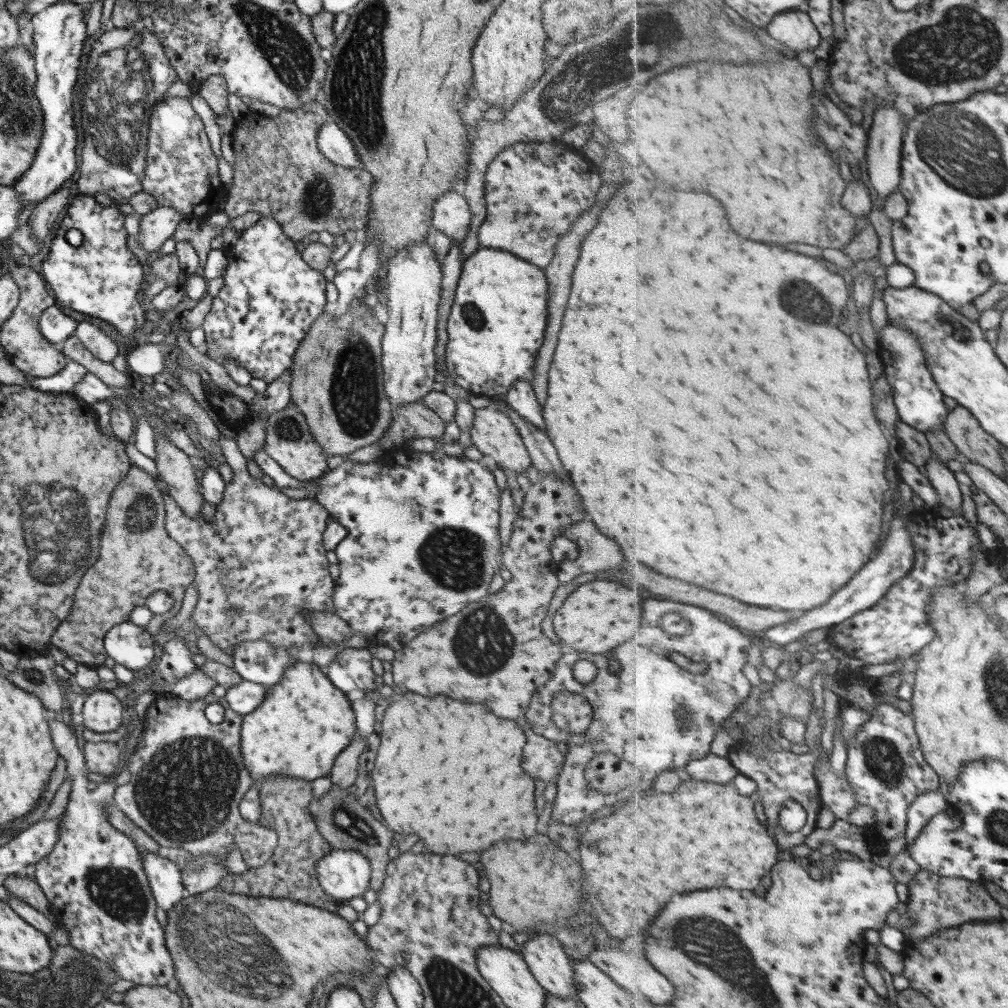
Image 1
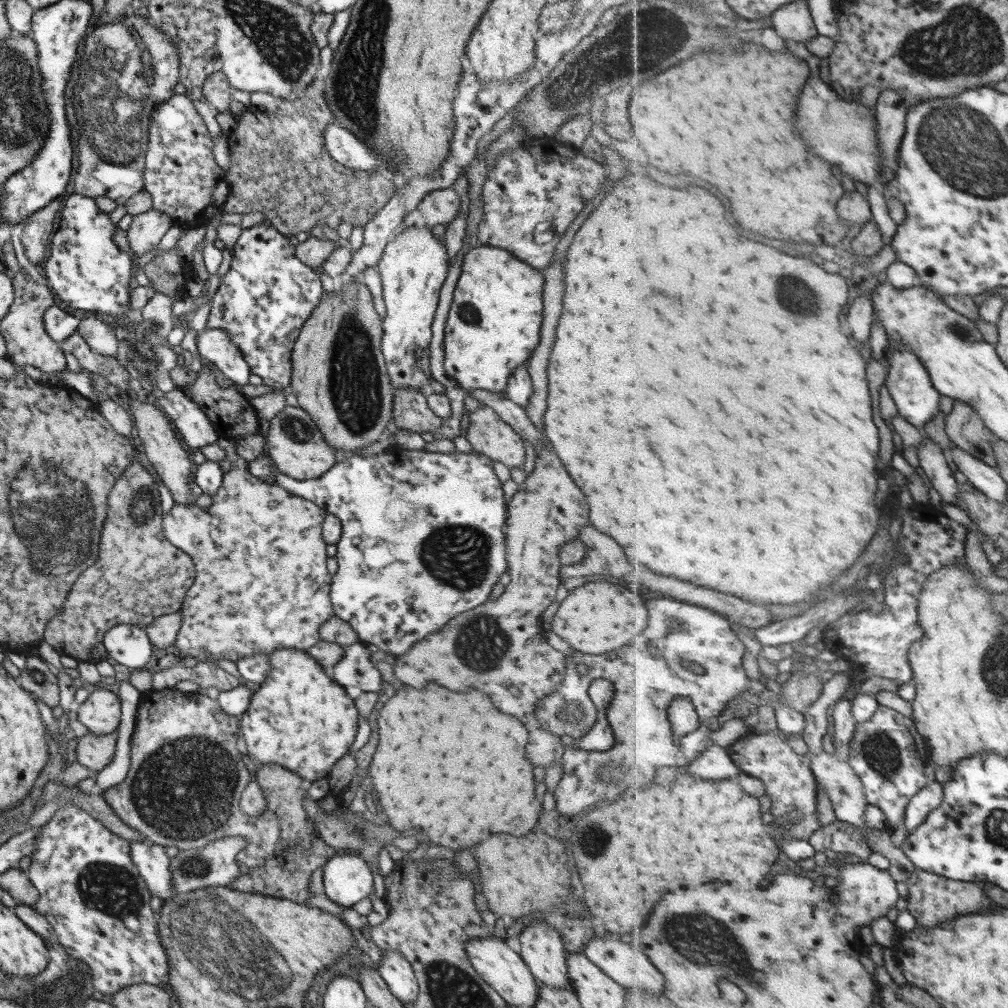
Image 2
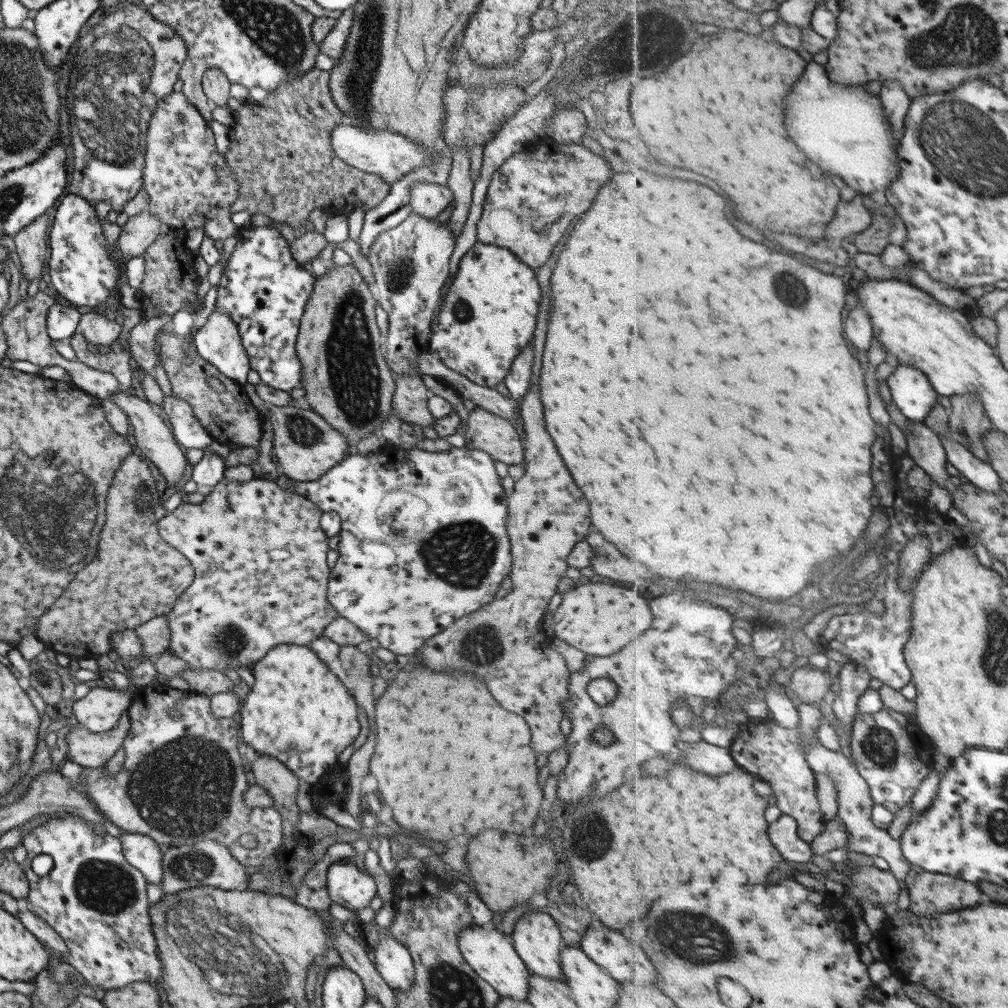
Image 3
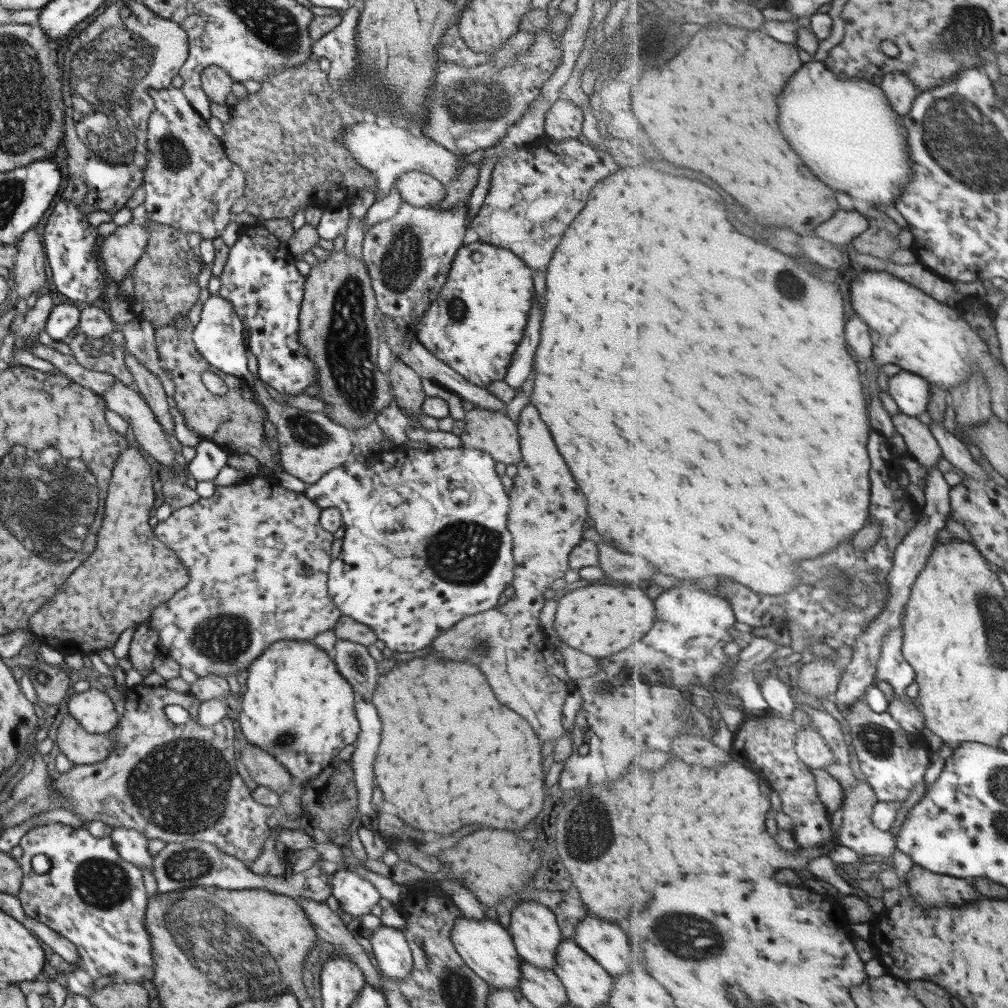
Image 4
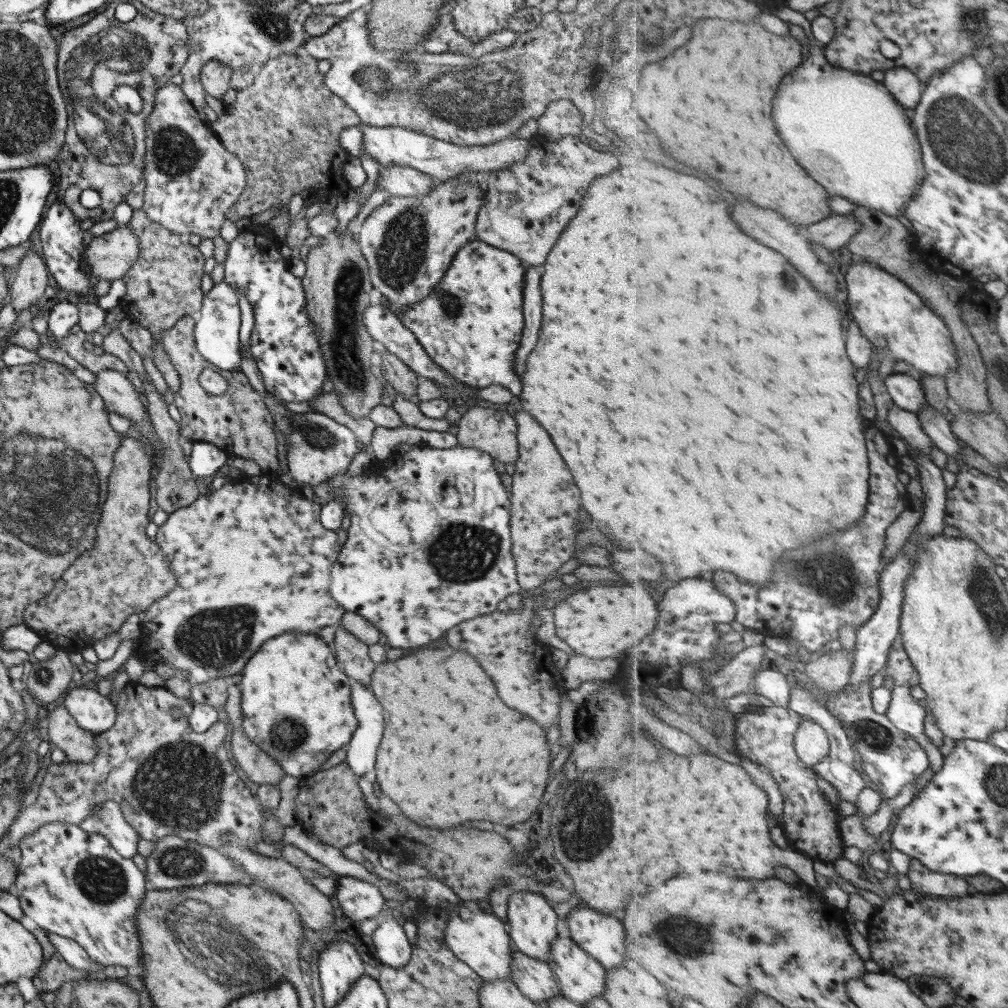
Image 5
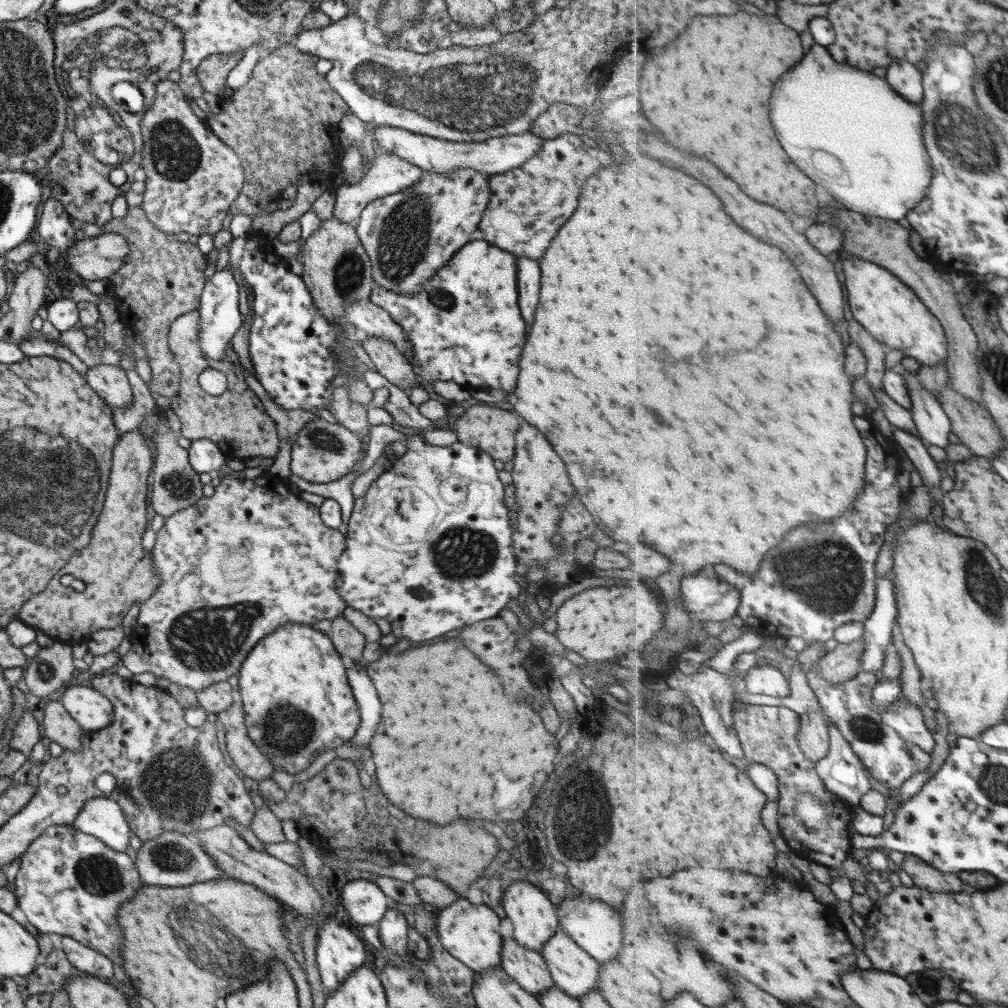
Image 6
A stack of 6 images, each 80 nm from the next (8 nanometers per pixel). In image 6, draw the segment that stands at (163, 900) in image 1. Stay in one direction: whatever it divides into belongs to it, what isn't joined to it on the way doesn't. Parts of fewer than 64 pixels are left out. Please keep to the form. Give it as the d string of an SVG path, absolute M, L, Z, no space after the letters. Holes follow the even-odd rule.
M105 797L86 800L74 819L73 830L94 836L113 850L125 852L130 829L114 800Z

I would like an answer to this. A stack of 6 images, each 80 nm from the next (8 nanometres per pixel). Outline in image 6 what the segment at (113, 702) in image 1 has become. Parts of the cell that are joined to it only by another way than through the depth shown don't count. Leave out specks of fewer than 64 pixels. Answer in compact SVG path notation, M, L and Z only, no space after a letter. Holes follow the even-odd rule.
M71 686L61 694L60 703L85 732L102 729L113 718L112 704L93 688Z

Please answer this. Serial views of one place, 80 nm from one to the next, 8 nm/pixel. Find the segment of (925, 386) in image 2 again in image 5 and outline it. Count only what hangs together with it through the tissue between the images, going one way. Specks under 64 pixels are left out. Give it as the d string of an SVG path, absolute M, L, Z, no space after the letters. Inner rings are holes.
M893 373L884 380L897 406L917 414L927 403L922 382L915 373Z

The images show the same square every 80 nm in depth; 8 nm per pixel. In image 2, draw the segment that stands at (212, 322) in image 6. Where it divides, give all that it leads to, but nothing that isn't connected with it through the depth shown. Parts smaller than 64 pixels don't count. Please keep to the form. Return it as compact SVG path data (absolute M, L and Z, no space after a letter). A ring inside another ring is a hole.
M203 329L196 333L196 352L200 354L205 360L212 362L232 383L235 385L247 384L249 378L249 369L247 363L242 359L241 353L233 344L231 344L231 337L221 329Z

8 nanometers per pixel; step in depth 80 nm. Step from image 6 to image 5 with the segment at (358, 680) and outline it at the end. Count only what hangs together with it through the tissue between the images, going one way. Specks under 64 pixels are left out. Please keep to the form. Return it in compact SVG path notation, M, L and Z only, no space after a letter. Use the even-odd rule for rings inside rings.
M348 678L350 701L356 718L356 727L345 745L345 762L358 777L373 768L373 756L383 732L381 706L373 692Z

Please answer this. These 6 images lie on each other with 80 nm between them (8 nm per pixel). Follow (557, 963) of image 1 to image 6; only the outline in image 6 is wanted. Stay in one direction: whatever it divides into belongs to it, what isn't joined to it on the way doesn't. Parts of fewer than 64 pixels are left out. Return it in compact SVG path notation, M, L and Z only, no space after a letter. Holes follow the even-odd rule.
M516 880L508 884L502 892L502 908L511 921L511 936L520 947L534 950L540 954L542 944L555 933L558 925L554 904L548 899L546 891L531 883Z

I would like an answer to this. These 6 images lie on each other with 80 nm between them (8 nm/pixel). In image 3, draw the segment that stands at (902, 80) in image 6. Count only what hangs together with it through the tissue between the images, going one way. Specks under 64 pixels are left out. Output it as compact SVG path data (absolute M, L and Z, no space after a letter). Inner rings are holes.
M895 79L884 82L881 89L879 96L883 100L883 104L887 106L887 116L891 118L891 124L895 126L895 134L901 134L913 100L910 98L910 94L907 94L903 84Z

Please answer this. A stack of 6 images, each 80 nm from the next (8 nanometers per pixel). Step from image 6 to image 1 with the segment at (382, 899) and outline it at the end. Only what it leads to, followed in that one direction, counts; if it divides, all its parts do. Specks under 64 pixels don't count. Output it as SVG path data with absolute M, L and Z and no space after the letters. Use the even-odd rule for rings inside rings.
M333 849L316 863L316 879L325 894L349 901L369 886L369 861L355 850Z

